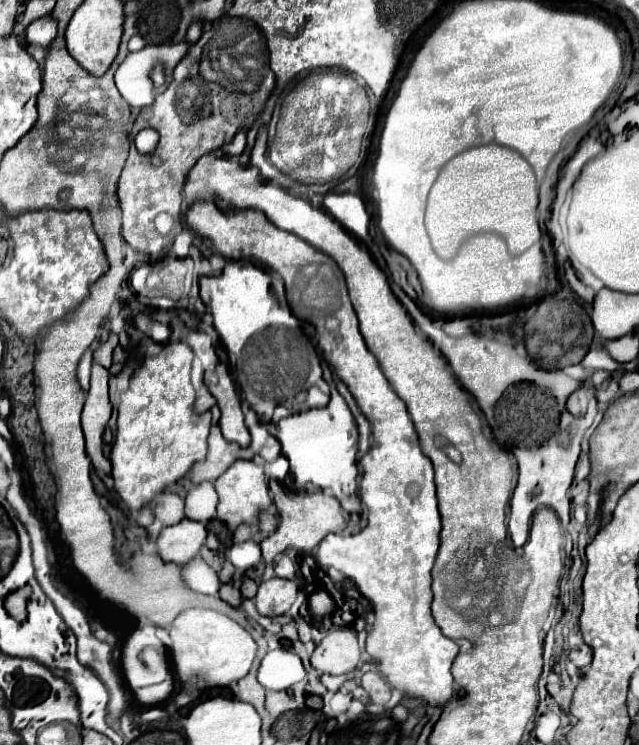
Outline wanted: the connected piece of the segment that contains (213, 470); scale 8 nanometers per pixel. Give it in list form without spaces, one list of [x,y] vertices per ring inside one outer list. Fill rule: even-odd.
[[[217,425],[211,427],[209,439],[207,439],[207,457],[205,461],[199,461],[191,469],[193,483],[203,483],[203,481],[215,481],[233,461],[243,459],[243,449],[235,443],[227,443],[219,431]]]

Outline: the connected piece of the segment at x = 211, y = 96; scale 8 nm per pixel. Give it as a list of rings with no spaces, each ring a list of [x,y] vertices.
[[[209,31],[204,32],[200,39],[190,46],[187,55],[175,67],[173,83],[165,89],[171,95],[167,97],[161,95],[159,107],[153,105],[145,109],[145,113],[141,109],[131,129],[131,137],[143,127],[153,127],[161,135],[159,145],[151,155],[133,155],[137,151],[135,147],[131,147],[127,163],[117,183],[117,197],[121,203],[121,211],[123,211],[123,239],[131,249],[141,251],[147,257],[151,257],[151,261],[161,261],[169,247],[169,239],[161,237],[155,229],[157,213],[171,215],[173,233],[181,233],[183,229],[183,219],[181,219],[183,187],[185,187],[189,169],[203,155],[211,151],[219,151],[223,145],[231,143],[239,131],[249,131],[255,119],[263,113],[265,103],[275,89],[275,77],[271,71],[265,75],[259,89],[251,93],[249,101],[243,101],[243,97],[235,97],[235,93],[225,93],[225,89],[221,89],[219,85],[205,85],[205,79],[199,75],[199,61],[210,36]]]

